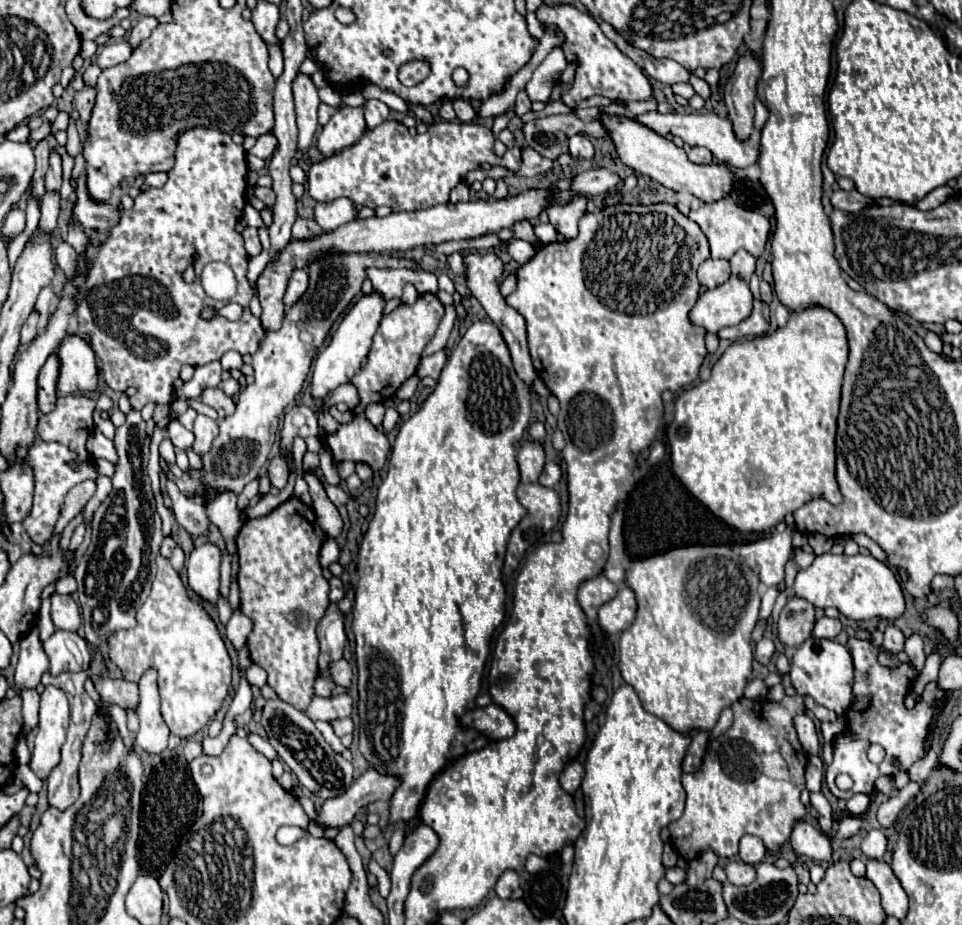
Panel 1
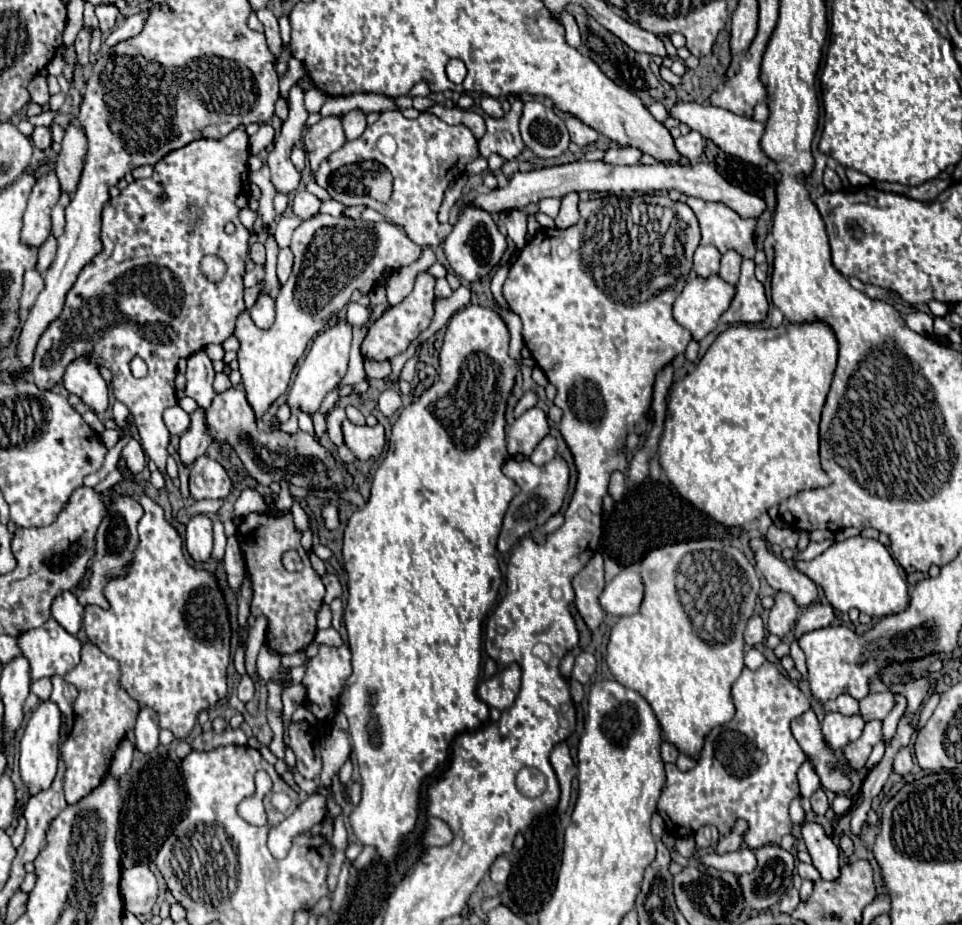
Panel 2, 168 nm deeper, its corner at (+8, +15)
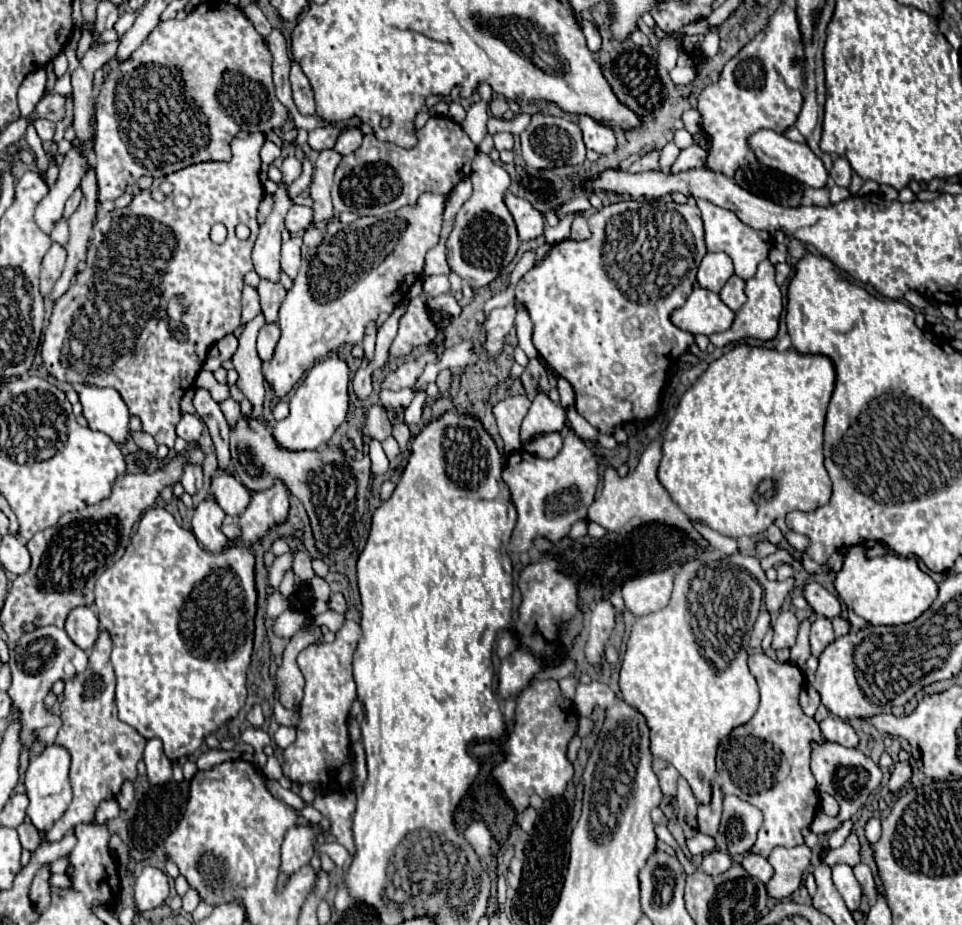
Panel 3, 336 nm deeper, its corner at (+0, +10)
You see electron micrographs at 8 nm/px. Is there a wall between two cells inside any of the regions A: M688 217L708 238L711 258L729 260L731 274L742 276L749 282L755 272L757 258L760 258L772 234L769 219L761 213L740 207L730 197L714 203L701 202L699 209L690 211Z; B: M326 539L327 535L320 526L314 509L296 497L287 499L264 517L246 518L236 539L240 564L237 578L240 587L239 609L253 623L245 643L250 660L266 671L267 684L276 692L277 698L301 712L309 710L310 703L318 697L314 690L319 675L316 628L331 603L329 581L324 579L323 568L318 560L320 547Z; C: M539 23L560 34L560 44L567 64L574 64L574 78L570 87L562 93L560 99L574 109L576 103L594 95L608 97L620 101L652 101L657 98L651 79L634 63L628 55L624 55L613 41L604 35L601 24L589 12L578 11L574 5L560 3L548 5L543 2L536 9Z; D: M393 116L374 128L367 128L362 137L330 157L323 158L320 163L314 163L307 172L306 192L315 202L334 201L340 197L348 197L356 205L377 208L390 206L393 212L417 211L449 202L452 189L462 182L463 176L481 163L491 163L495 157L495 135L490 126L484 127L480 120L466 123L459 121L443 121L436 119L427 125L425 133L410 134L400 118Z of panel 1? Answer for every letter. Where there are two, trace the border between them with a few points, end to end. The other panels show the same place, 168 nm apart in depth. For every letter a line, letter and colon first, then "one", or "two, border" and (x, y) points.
A: two, border (757, 257), (745, 248), (740, 248), (729, 260)
B: one
C: one
D: one

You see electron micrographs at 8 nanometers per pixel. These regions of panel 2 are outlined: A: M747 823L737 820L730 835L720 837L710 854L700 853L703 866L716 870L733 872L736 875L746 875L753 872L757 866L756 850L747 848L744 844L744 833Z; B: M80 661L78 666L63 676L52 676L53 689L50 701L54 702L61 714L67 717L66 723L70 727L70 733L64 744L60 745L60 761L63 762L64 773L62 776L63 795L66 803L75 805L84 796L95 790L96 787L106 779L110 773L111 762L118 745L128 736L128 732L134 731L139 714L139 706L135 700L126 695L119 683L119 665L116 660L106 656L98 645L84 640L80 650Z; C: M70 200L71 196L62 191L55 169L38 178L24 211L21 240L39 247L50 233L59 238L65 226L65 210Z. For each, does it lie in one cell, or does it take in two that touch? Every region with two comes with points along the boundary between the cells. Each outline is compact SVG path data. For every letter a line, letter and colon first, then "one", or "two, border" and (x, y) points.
A: two, border (743, 844), (733, 851), (720, 854), (716, 853), (714, 849)
B: two, border (63, 676), (77, 692), (71, 705), (72, 723), (70, 726)
C: two, border (62, 191), (50, 210), (51, 232)

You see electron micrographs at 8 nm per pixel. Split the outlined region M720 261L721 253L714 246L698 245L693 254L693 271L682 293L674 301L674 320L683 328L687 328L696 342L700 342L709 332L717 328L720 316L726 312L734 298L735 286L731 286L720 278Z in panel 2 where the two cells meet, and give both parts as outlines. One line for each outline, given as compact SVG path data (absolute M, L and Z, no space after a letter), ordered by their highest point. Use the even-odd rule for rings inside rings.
M698 245L693 254L693 273L701 278L719 275L721 253L714 246Z
M695 273L689 275L686 285L682 289L682 293L673 305L673 317L680 326L687 328L692 335L692 339L700 342L709 332L715 330L717 324L720 323L719 318L726 312L730 306L732 298L734 298L735 286L731 286L724 282L720 275L701 278Z

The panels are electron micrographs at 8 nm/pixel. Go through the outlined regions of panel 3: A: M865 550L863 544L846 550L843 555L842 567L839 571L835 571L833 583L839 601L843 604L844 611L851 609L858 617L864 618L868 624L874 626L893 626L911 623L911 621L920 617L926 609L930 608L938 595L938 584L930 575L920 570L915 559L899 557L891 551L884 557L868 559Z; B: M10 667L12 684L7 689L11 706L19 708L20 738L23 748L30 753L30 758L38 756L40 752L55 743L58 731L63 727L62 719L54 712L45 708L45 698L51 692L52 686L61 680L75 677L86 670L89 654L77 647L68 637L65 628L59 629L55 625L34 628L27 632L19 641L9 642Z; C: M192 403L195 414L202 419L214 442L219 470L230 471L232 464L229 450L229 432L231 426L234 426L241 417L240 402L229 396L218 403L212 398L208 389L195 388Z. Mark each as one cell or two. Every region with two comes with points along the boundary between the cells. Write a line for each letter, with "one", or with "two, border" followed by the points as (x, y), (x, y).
A: one
B: one
C: two, border (220, 403), (221, 412), (230, 426)

